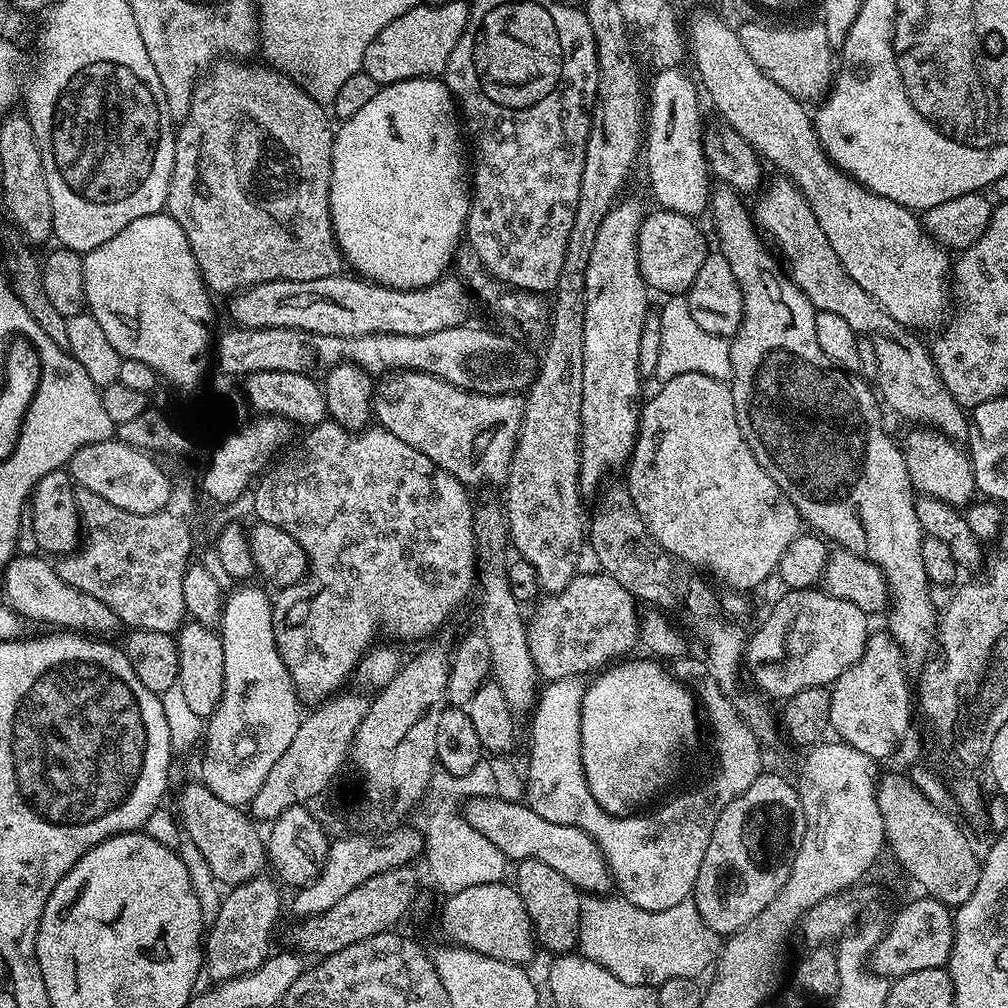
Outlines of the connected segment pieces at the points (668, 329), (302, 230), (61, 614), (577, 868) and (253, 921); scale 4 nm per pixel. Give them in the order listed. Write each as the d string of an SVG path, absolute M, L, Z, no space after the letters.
M668 298L663 302L665 303L664 309L659 309L658 312L660 333L662 334L662 350L658 350L655 379L663 382L670 378L678 378L678 374L701 372L715 380L731 381L731 343L725 337L710 334L706 330L702 330L702 326L698 326L698 322L694 322L694 314L690 314L687 299Z
M236 58L221 59L203 77L202 82L197 83L195 90L192 91L190 110L179 127L175 129L176 153L174 154L174 170L168 187L166 211L174 218L174 222L178 222L178 226L182 226L186 234L186 242L190 242L190 250L198 262L200 277L216 294L219 292L235 294L245 288L253 288L255 284L275 280L309 280L310 278L339 276L346 264L344 257L340 254L339 246L336 245L336 235L332 229L332 215L330 214L333 121L325 105L318 103L293 77L271 66L263 67L255 68L252 62L241 62Z
M17 554L2 573L5 596L3 599L17 616L25 621L33 620L36 624L52 624L48 626L56 630L71 630L93 638L112 638L116 631L121 631L122 625L118 614L114 614L110 606L62 582L55 567L51 563L48 565L43 559L47 560L40 554L34 556Z
M474 797L463 805L462 813L474 830L494 842L508 862L537 860L558 870L575 888L584 894L604 894L613 887L612 873L600 847L582 829L558 822L546 822L546 818L534 814L527 803L515 804L503 798Z
M261 874L227 889L218 918L206 932L206 972L213 976L213 981L221 982L233 980L235 976L245 976L268 959L268 939L280 916L281 885L275 879L267 880L266 877L267 875Z

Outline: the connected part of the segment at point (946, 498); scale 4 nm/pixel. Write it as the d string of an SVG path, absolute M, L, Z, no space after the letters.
M930 427L913 428L913 432L902 440L906 470L910 474L913 489L919 495L933 496L955 508L967 509L978 496L969 453L957 441L947 440L941 432L936 432Z

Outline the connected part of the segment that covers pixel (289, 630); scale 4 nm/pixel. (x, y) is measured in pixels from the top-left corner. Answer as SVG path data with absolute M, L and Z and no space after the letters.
M325 418L320 424L311 425L305 432L308 433L305 434L304 441L293 452L285 451L259 477L254 488L256 507L254 516L261 524L278 526L278 530L286 530L286 534L290 534L290 538L294 538L298 546L302 546L302 550L308 555L308 573L304 579L294 586L281 588L275 593L276 596L272 600L272 621L278 654L282 654L282 662L288 667L297 696L305 705L316 706L337 693L347 678L349 680L355 673L356 667L360 665L360 659L369 648L373 647L375 640L372 639L375 638L379 628L384 632L392 631L394 635L401 636L404 640L422 640L431 632L438 631L447 622L448 615L467 598L468 591L471 588L473 591L476 539L472 517L474 500L468 497L469 489L458 483L446 470L430 462L426 454L422 454L414 446L406 446L402 438L394 438L394 434L384 431L379 426L348 432L331 418Z

